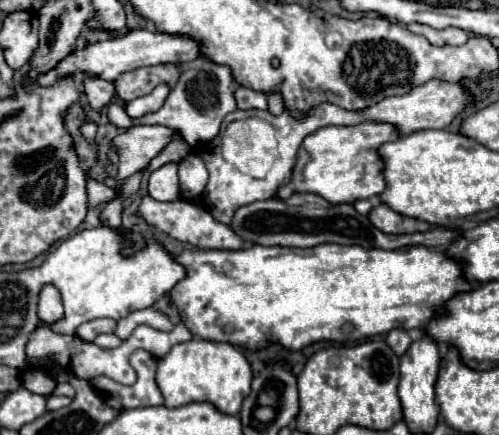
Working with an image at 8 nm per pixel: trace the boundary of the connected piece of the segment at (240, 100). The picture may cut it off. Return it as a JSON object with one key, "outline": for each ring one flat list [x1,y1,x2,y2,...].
{"outline":[[239,87,235,91,235,101,239,109,267,109,267,95,247,87]]}

